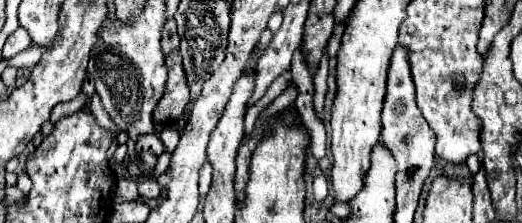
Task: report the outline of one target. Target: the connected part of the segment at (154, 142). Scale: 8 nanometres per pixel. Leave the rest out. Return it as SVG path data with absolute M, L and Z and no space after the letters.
M148 133L148 135L144 135L144 137L140 137L136 141L136 151L138 153L150 151L150 153L154 153L158 157L158 155L164 153L164 143L162 143L162 139L160 139L158 133Z

